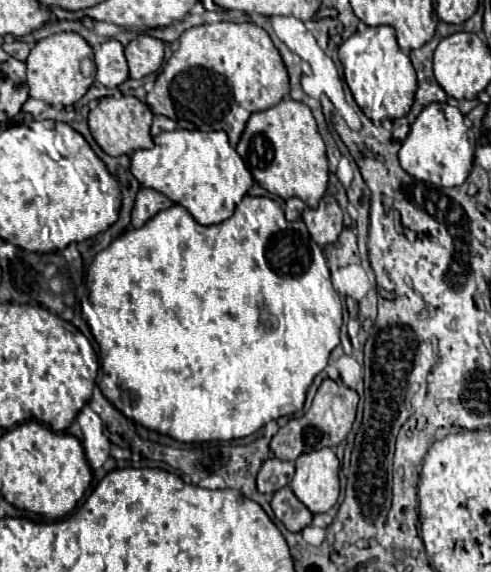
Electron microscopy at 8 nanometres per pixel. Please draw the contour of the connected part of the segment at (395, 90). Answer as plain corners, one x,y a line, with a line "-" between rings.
390,25
366,27
364,31
354,33
340,45
338,55
344,67
346,84
362,113
372,119
372,123
382,123
384,119
394,121
410,111
416,93
416,71
408,55
398,47

